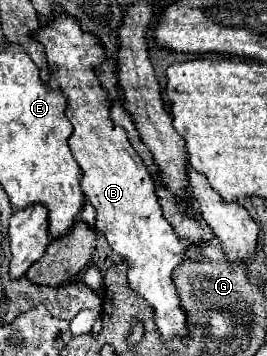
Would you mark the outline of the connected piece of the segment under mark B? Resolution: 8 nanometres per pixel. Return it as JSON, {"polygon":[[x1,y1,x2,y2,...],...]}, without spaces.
{"polygon":[[57,16,53,24,41,26,33,38,45,46,51,76,67,98,65,116,73,124,69,148,83,170,83,194,97,210,95,230,105,234,109,246,129,264,127,280,131,288,135,288,135,292,153,306,161,338,171,340,173,336,185,336,185,312,181,310,181,300,171,282,171,272,181,264,185,244,163,218,153,180,145,164,139,160,139,154,129,144,125,130,115,128,109,118,109,94,99,86,93,72,95,64,105,60,105,50,97,38,81,32,77,22,69,20,69,16]]}

